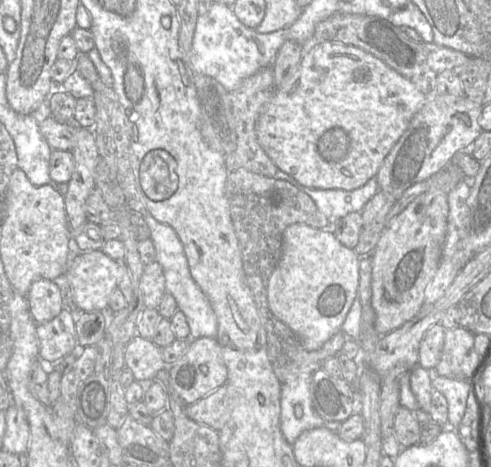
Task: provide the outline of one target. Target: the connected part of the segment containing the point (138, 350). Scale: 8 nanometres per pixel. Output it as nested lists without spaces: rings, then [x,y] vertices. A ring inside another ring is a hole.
[[[135,335],[124,349],[125,365],[132,371],[134,381],[152,382],[156,374],[166,368],[162,348],[150,339]]]

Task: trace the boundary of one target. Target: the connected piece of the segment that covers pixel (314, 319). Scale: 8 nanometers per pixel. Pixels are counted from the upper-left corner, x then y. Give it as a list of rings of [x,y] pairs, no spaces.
[[[291,224],[283,232],[282,250],[268,282],[268,304],[308,351],[318,350],[337,332],[358,296],[359,259],[354,249],[341,244],[331,229]]]

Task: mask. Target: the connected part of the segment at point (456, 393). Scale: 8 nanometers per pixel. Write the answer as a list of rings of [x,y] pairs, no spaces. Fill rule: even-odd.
[[[431,372],[431,384],[433,389],[441,392],[447,400],[449,428],[457,429],[465,413],[470,392],[468,382],[438,376]]]

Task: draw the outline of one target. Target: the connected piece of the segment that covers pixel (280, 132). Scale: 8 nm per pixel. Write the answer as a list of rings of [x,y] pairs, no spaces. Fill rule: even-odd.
[[[324,41],[312,47],[308,45],[308,51],[302,56],[296,72],[285,84],[275,89],[269,102],[262,110],[257,119],[255,131],[258,143],[276,167],[280,171],[291,175],[303,186],[311,189],[354,190],[377,175],[384,159],[406,131],[414,115],[425,104],[426,99],[427,96],[414,83],[371,53],[353,45]]]

